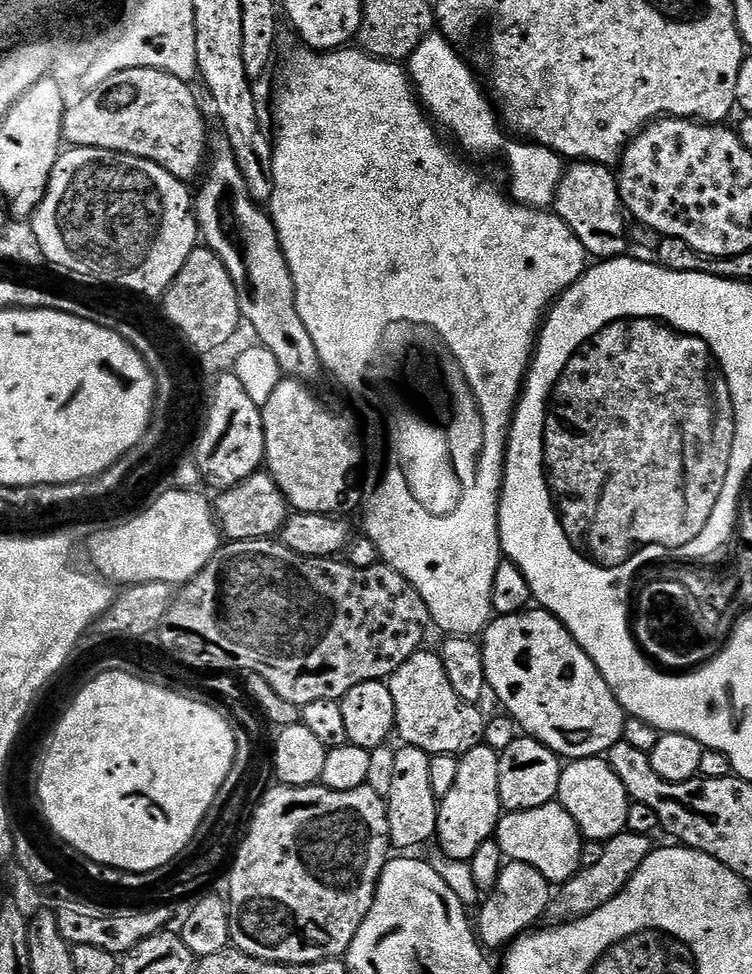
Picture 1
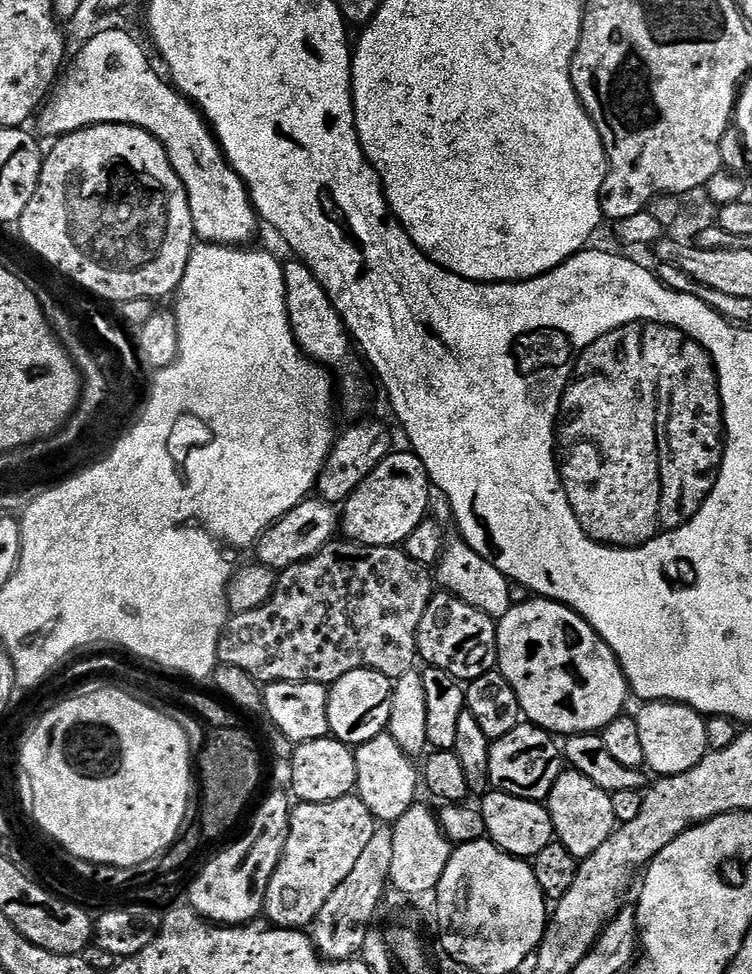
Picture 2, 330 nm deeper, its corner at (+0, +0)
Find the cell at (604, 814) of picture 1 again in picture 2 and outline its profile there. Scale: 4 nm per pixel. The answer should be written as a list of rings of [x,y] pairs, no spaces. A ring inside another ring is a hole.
[[[561,771],[550,790],[546,807],[552,819],[555,839],[563,844],[577,861],[585,860],[590,854],[594,854],[594,850],[598,850],[598,846],[602,846],[602,842],[606,842],[606,838],[610,838],[610,834],[618,827],[610,793],[594,786],[594,782],[590,782],[590,778],[580,772]]]

